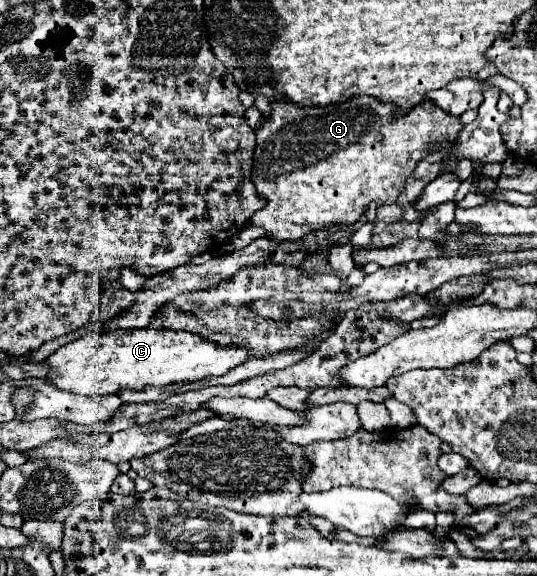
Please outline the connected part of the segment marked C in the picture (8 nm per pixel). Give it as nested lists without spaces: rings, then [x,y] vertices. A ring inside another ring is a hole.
[[[139,328],[89,334],[61,346],[45,362],[49,364],[47,382],[59,390],[103,398],[121,390],[143,390],[147,386],[167,386],[175,382],[197,382],[207,376],[223,376],[247,360],[247,354],[235,348],[219,348],[197,334],[183,330]]]

